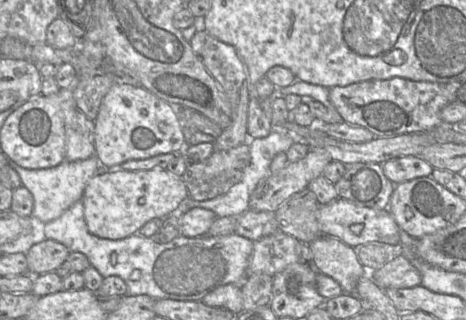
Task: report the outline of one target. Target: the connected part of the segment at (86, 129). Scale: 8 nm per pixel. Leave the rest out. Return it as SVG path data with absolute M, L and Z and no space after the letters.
M79 109L64 115L65 161L85 160L95 155L95 123Z

